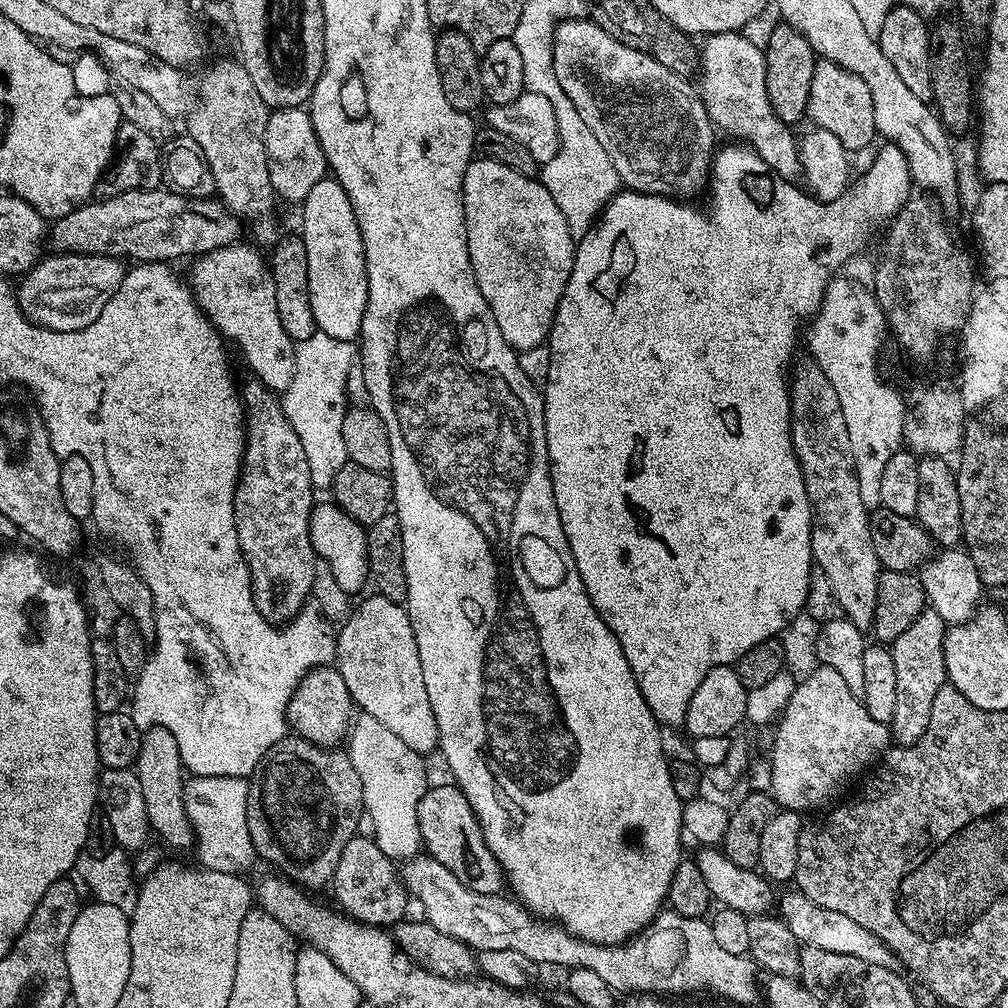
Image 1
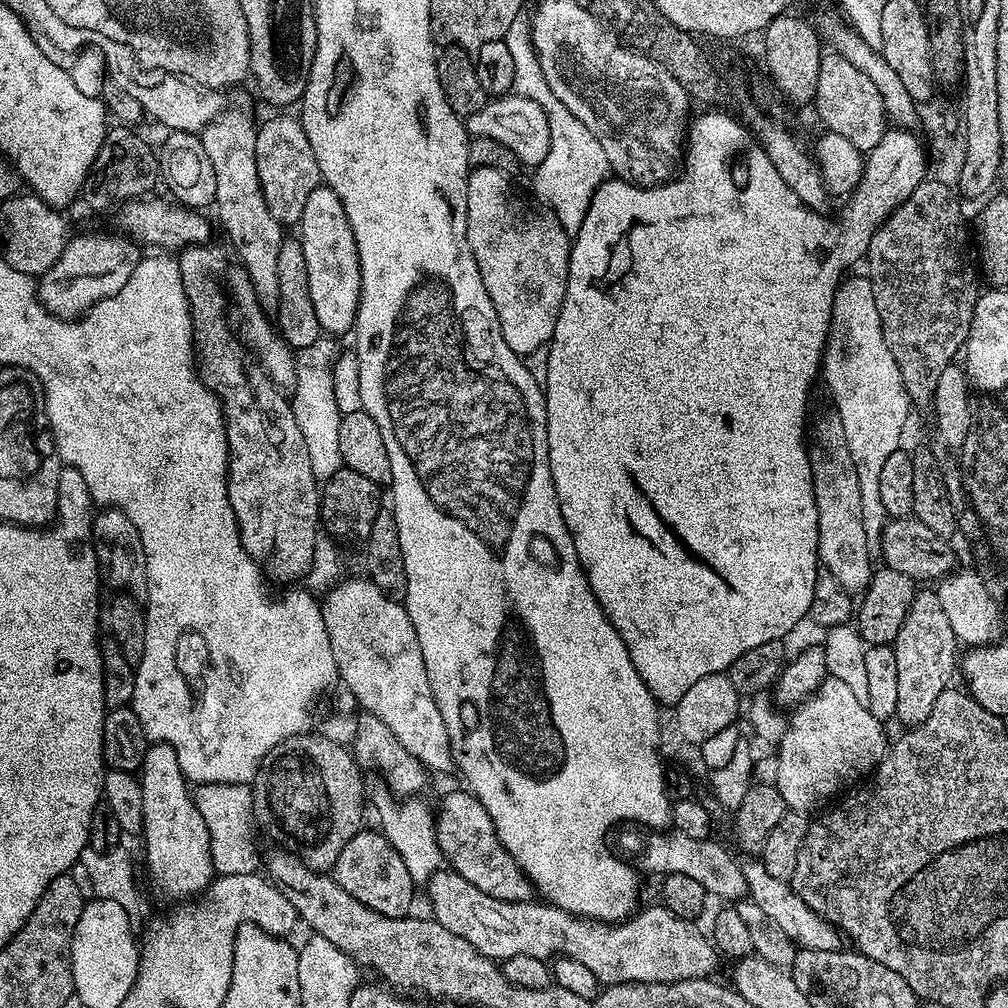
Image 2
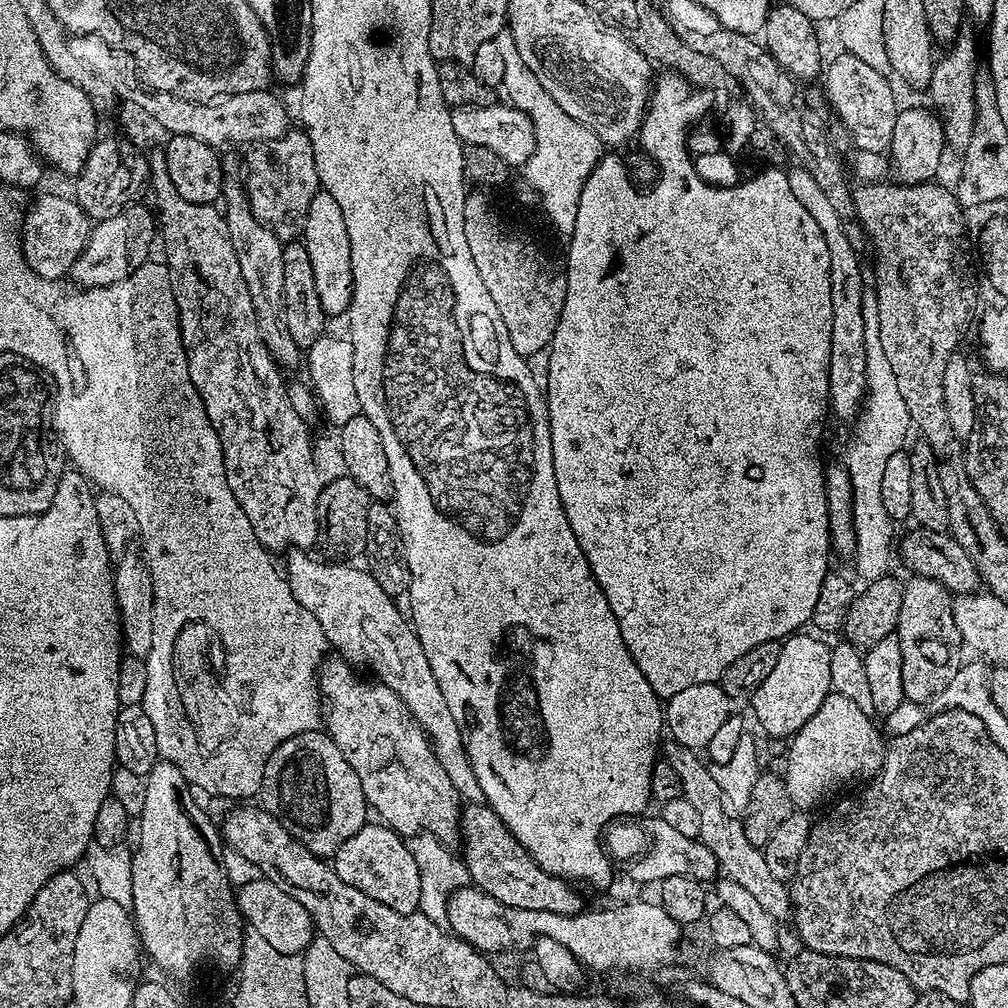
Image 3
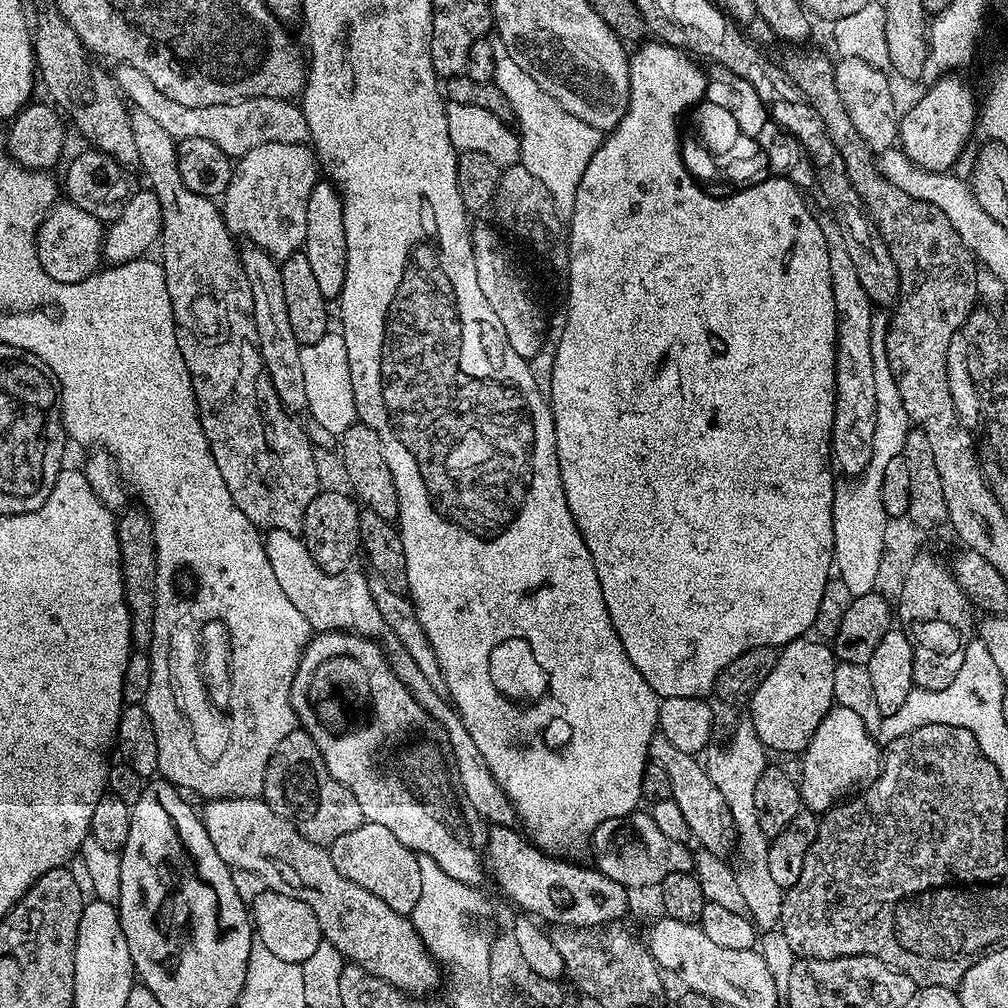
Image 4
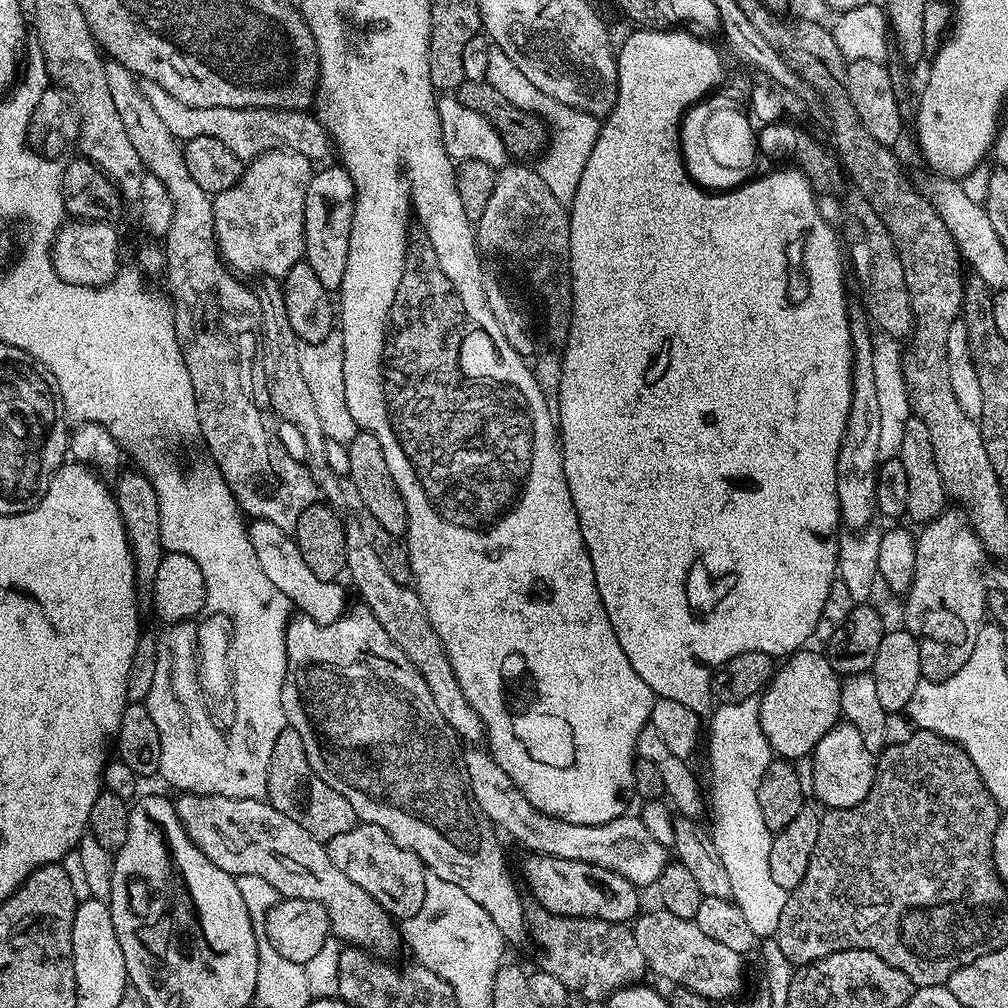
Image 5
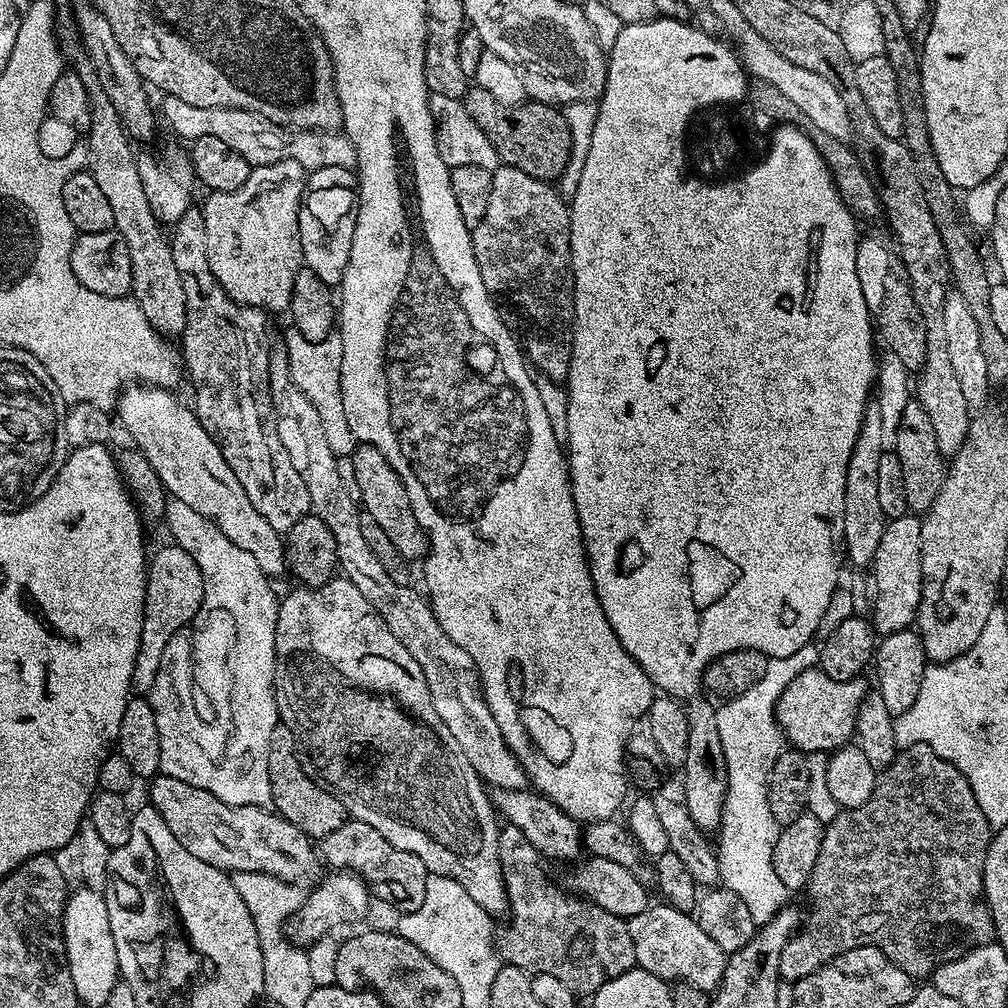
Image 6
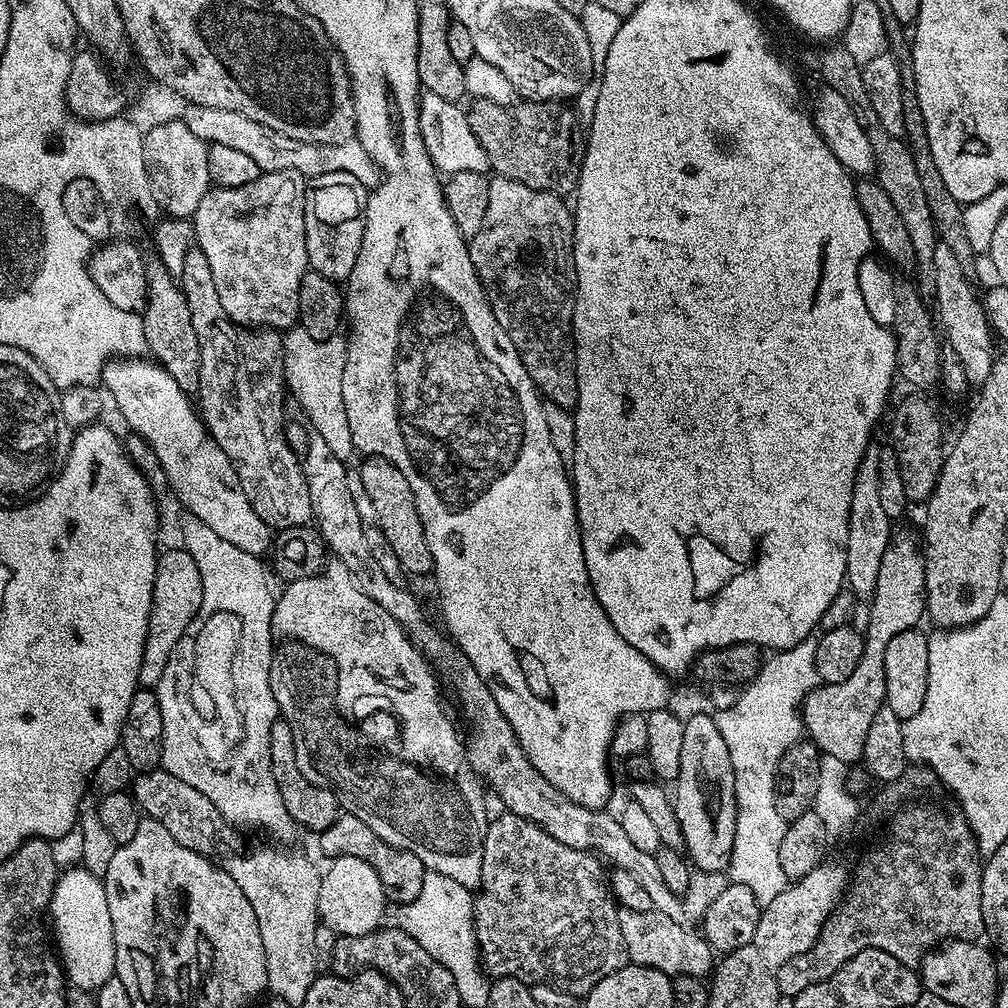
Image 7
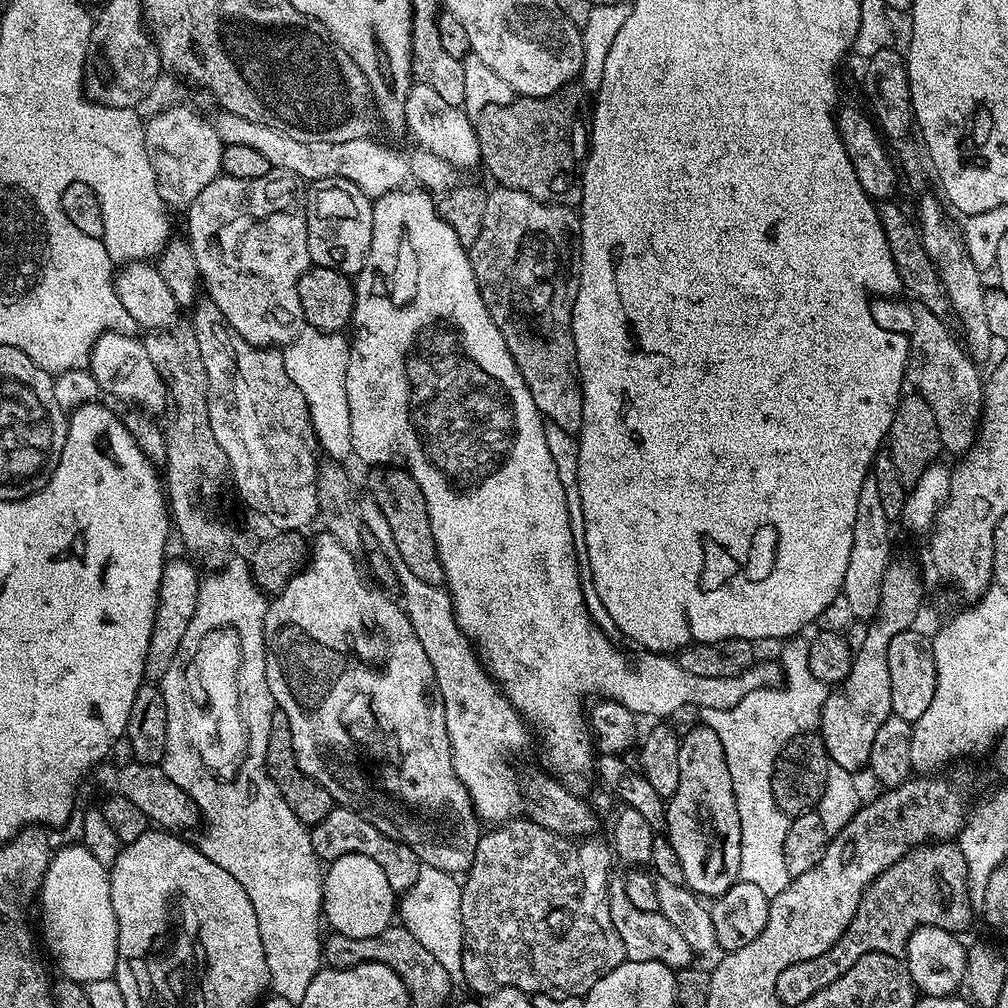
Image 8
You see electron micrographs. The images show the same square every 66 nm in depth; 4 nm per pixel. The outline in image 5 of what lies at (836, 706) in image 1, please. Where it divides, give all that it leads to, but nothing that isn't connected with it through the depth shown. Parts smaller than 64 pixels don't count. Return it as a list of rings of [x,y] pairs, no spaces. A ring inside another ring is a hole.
[[[836,723],[821,738],[810,757],[813,762],[810,788],[811,791],[812,788],[816,791],[816,796],[825,804],[823,806],[825,809],[858,806],[858,802],[868,797],[872,785],[876,782],[878,764],[874,754],[866,750],[866,742],[862,742],[862,734],[858,734],[858,730],[854,730],[854,726],[850,723]]]

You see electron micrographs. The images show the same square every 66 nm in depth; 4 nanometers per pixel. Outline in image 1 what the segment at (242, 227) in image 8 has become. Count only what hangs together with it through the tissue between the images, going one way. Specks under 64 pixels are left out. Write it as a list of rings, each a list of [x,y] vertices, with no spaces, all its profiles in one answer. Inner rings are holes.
[[[307,107],[277,108],[266,122],[266,158],[273,193],[299,205],[318,181],[329,171],[328,159],[318,142],[311,111]]]

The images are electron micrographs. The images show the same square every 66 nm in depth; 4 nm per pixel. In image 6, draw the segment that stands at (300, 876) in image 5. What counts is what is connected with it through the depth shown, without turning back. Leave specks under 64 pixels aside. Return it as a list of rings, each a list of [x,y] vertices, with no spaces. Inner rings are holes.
[[[163,774],[151,777],[148,788],[148,796],[151,807],[162,814],[162,822],[170,826],[170,831],[182,846],[194,854],[194,858],[202,858],[215,868],[221,868],[229,874],[259,874],[261,876],[273,876],[282,878],[287,884],[303,885],[303,880],[308,880],[316,872],[316,860],[318,864],[318,852],[313,841],[298,826],[294,826],[284,816],[277,814],[268,808],[255,808],[254,806],[230,806],[214,794],[206,790],[198,790],[196,784],[181,782],[178,778],[170,778]]]

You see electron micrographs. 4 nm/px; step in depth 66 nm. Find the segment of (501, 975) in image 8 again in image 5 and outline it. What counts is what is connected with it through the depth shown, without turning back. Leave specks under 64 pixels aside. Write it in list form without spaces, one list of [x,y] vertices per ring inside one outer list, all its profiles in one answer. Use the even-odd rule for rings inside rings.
[[[539,906],[533,909],[528,916],[528,931],[531,943],[536,943],[536,948],[540,951],[539,967],[545,972],[554,974],[554,978],[558,978],[558,982],[562,982],[562,986],[566,986],[569,993],[576,995],[577,992],[584,1000],[604,1002],[619,988],[641,983],[649,975],[648,963],[642,949],[638,947],[636,933],[628,924],[615,924],[598,918],[559,916],[550,914]]]

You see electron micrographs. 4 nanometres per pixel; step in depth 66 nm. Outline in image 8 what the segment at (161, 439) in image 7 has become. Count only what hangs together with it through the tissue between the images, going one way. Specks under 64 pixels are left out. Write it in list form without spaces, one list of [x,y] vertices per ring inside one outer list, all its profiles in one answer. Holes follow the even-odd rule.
[[[103,332],[96,340],[92,352],[88,355],[87,367],[97,380],[101,393],[109,392],[120,400],[132,404],[137,409],[149,414],[159,414],[169,407],[168,391],[154,366],[150,362],[150,354],[146,354],[143,339],[122,332]]]

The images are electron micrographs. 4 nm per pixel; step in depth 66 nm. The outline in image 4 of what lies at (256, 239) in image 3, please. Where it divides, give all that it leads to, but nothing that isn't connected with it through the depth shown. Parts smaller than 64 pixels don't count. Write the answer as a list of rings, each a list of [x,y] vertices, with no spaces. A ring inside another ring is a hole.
[[[255,246],[239,249],[242,270],[246,270],[246,282],[250,282],[250,294],[254,294],[254,322],[258,330],[258,342],[262,362],[268,371],[274,390],[289,413],[303,413],[308,407],[306,402],[306,381],[302,374],[301,344],[294,338],[290,317],[286,314],[286,294],[282,290],[281,261],[266,250]]]

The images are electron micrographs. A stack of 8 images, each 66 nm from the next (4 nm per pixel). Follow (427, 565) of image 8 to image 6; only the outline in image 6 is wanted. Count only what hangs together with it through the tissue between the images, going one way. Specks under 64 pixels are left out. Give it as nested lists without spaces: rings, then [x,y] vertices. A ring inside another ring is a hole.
[[[360,444],[351,458],[354,464],[355,479],[361,490],[359,503],[363,511],[378,522],[379,528],[385,532],[386,538],[390,538],[390,543],[394,545],[394,550],[402,554],[402,558],[409,562],[423,561],[428,555],[428,538],[424,531],[418,526],[418,518],[414,518],[414,506],[410,506],[410,494],[406,494],[406,486],[402,478],[386,462],[382,450],[378,450],[369,444]]]

